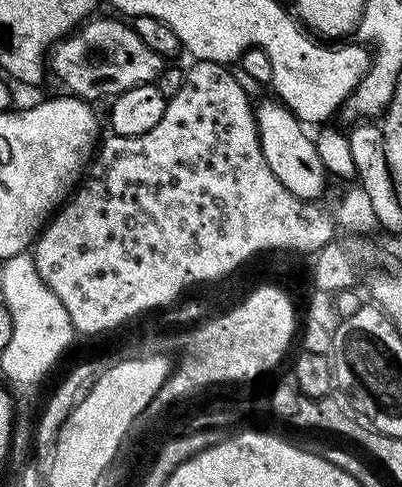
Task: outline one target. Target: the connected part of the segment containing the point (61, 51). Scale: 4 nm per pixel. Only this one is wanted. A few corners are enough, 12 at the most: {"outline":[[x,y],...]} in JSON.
{"outline":[[127,21],[83,23],[50,51],[92,104],[155,83],[165,58]]}

